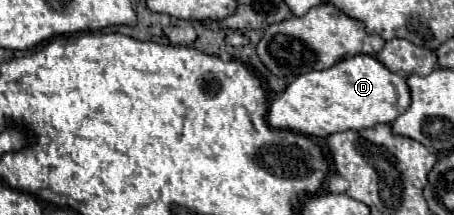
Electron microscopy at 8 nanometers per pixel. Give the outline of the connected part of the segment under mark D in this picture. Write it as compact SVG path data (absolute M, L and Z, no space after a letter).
M357 54L341 60L333 68L313 70L297 76L281 96L277 96L267 112L273 128L287 128L307 136L331 136L345 130L363 130L377 124L391 124L407 112L411 104L411 88L407 76L387 70L375 56Z

